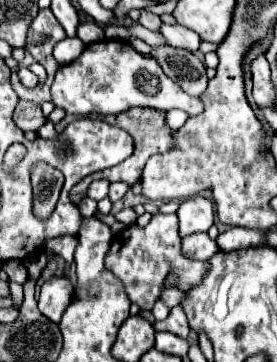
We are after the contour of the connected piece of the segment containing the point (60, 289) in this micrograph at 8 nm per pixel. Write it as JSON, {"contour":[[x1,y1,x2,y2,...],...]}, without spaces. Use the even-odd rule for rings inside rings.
{"contour":[[50,277,40,287,38,297,38,309,44,313,50,321,60,323,62,313,72,301,72,283,66,277]]}

